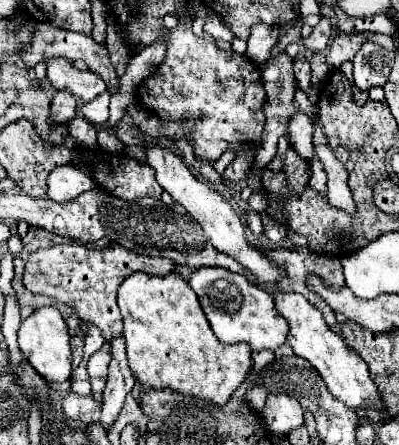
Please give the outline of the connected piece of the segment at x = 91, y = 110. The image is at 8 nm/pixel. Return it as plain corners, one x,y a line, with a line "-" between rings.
102,92
98,98
94,98
92,102
84,102
80,106
82,116
86,120
90,120
92,124
102,124
108,120
108,102
110,102
110,94

